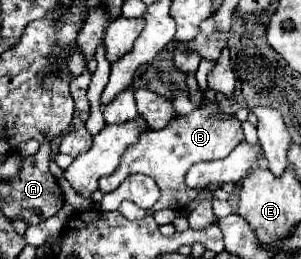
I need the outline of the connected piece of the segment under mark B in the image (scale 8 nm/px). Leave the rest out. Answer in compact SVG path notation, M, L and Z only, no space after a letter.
M204 103L202 107L194 109L188 117L174 117L164 129L158 129L158 131L148 129L148 131L140 133L138 141L124 151L118 169L112 175L100 179L100 191L102 193L110 193L112 189L118 189L120 183L128 175L132 175L132 173L146 173L146 175L150 175L156 181L156 185L162 191L162 197L158 199L158 203L152 209L140 209L132 201L122 201L118 211L126 219L130 219L130 221L132 219L142 219L146 215L152 215L158 209L174 209L174 211L186 209L186 205L192 203L198 197L198 193L200 193L200 189L192 189L192 187L188 187L184 183L184 175L188 173L188 169L194 163L198 163L198 161L224 159L226 155L230 155L230 151L238 143L244 141L242 123L236 117L222 119L216 113L222 113L216 103Z

